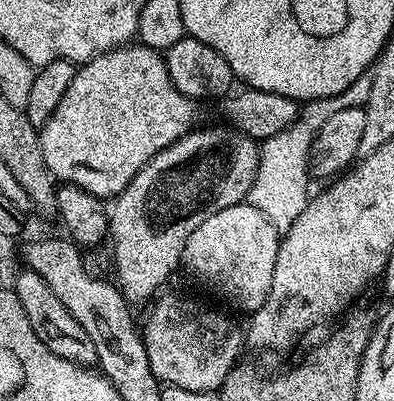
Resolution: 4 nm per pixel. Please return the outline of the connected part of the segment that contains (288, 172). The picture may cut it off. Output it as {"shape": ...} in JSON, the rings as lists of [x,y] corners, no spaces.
{"shape":[[[373,72],[365,73],[360,75],[360,79],[356,79],[356,83],[352,83],[352,87],[348,87],[348,91],[340,91],[340,95],[305,102],[301,106],[296,121],[293,121],[284,131],[261,142],[258,151],[258,170],[256,179],[250,188],[248,204],[256,207],[260,215],[267,217],[272,227],[280,231],[288,230],[292,227],[296,215],[304,211],[306,202],[312,193],[312,188],[310,189],[312,177],[308,172],[310,148],[320,127],[324,127],[324,123],[328,123],[328,119],[332,119],[332,115],[336,115],[339,111],[348,111],[348,107],[365,106],[368,95],[372,91],[373,79]]]}

